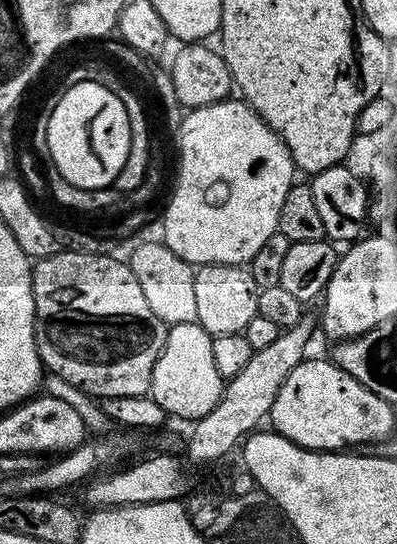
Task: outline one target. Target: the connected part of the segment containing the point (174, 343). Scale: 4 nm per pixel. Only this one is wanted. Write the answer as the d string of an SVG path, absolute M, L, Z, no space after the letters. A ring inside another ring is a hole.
M198 322L177 324L167 331L167 342L153 368L151 393L153 400L161 404L168 415L175 418L203 418L218 404L223 395L225 379L217 372L213 360L212 335L205 332Z

